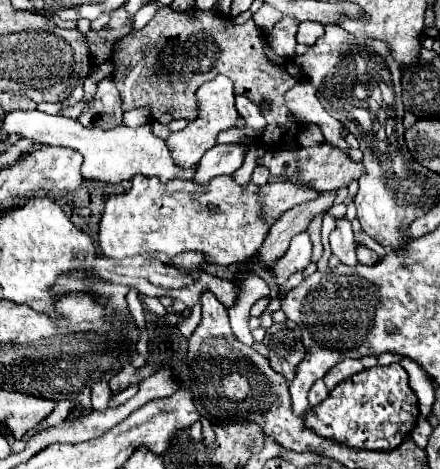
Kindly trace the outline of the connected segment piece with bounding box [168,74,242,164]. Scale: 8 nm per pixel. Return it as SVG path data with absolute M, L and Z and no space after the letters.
M222 74L210 82L204 82L196 90L196 98L198 98L198 118L192 120L182 132L174 132L168 138L168 144L170 144L170 148L174 148L174 158L178 160L178 164L198 164L198 160L204 156L204 152L216 144L218 134L222 130L234 128L236 122L242 118L235 108L233 82Z

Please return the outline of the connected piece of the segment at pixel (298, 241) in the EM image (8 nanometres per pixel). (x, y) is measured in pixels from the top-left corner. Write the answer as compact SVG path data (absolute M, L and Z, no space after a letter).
M300 232L292 238L288 252L274 264L274 272L278 276L280 286L286 282L286 278L296 272L302 270L310 264L312 260L312 240L308 232Z

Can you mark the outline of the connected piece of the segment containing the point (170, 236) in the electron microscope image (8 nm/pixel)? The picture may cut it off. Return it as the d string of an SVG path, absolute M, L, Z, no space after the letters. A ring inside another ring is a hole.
M134 176L130 184L130 190L114 194L106 200L100 220L98 244L102 254L108 258L126 258L150 252L176 256L192 250L202 252L206 262L212 264L244 264L256 256L270 224L284 210L318 196L318 192L288 180L270 182L262 188L254 184L240 188L232 176L216 176L208 184L196 184L192 180L172 180L164 184L154 176ZM208 204L216 204L220 210L210 214ZM260 212L266 214L266 222L258 218Z

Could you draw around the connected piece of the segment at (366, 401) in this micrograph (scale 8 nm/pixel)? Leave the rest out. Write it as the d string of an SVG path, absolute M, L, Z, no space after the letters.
M400 364L374 366L362 370L350 380L338 384L324 402L318 404L318 414L310 408L304 416L306 428L318 436L334 440L356 450L394 450L400 440L410 434L418 416L418 400L408 386L408 374Z

